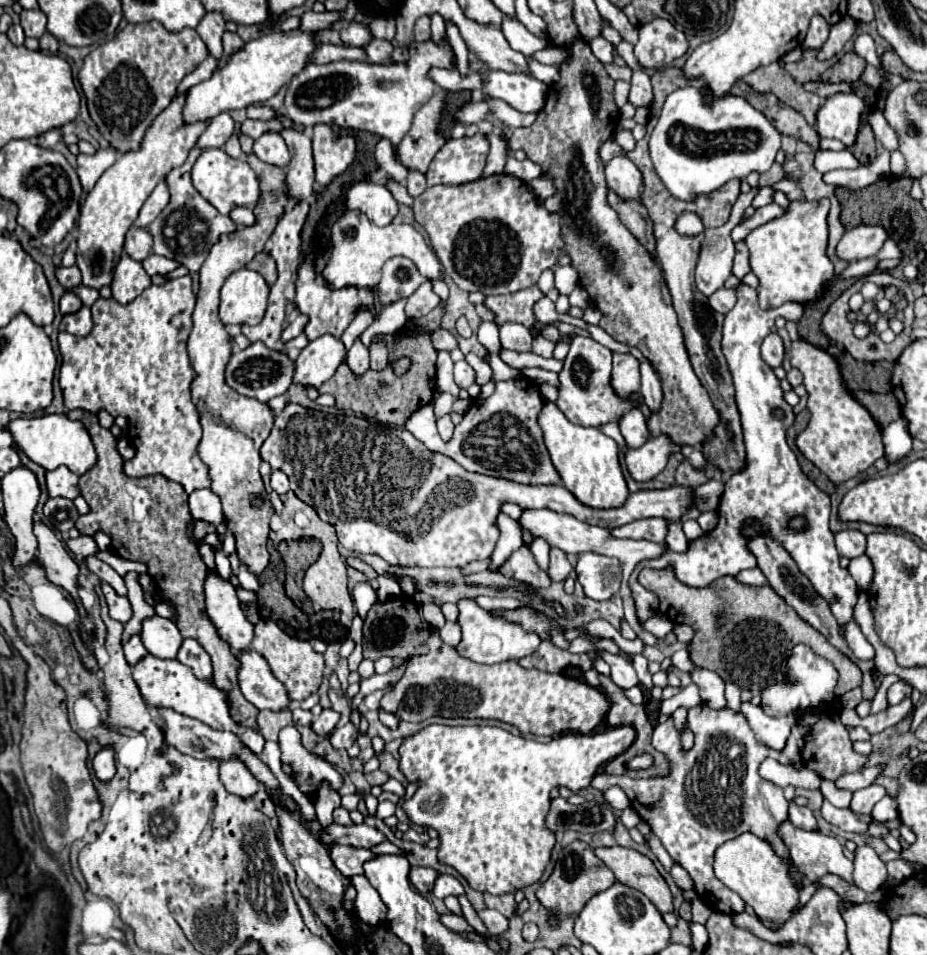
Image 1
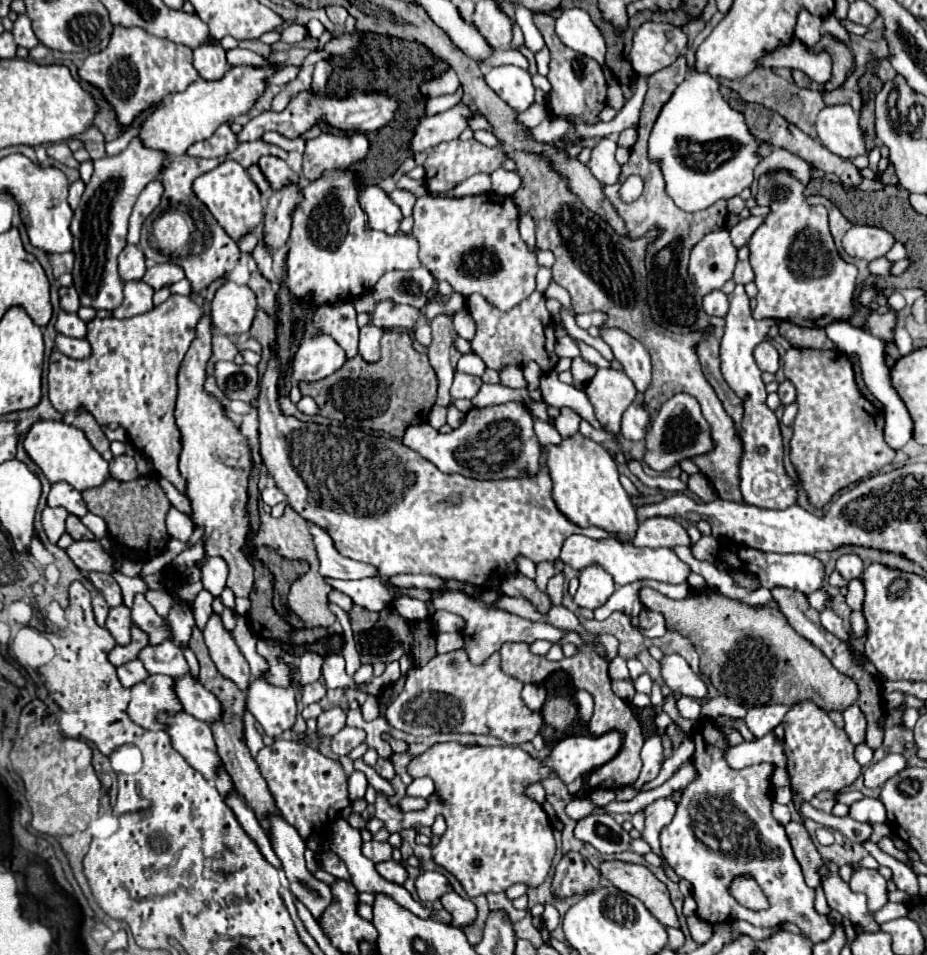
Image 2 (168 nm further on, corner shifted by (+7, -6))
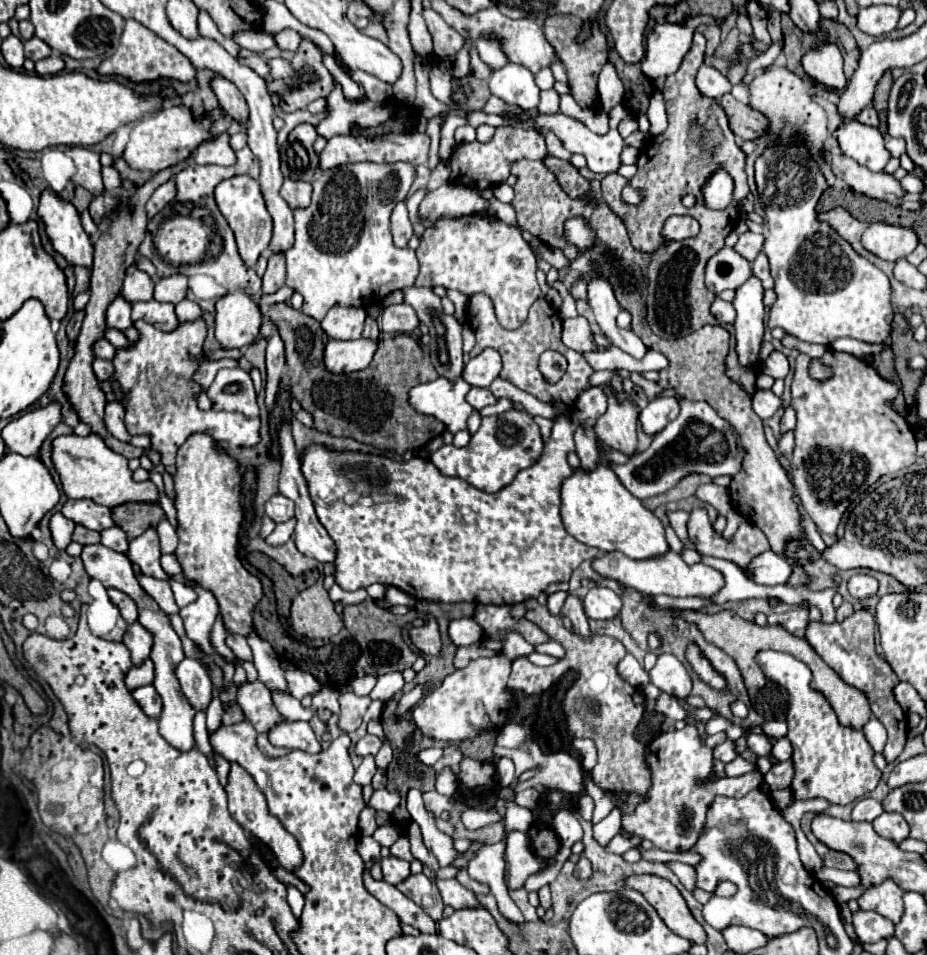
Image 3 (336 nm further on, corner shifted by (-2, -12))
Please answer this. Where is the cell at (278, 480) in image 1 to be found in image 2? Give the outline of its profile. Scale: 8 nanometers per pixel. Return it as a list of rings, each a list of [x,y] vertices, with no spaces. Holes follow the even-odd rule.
[[[270,482],[270,484],[262,490],[262,500],[264,500],[264,504],[274,506],[274,504],[278,504],[278,502],[286,502],[286,496],[276,488],[276,484]]]

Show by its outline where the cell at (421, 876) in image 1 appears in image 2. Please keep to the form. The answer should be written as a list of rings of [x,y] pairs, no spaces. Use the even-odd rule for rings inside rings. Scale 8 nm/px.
[[[420,872],[420,876],[414,882],[416,886],[416,894],[420,898],[420,902],[434,902],[438,900],[442,894],[446,894],[450,888],[448,880],[444,874],[440,872]]]

